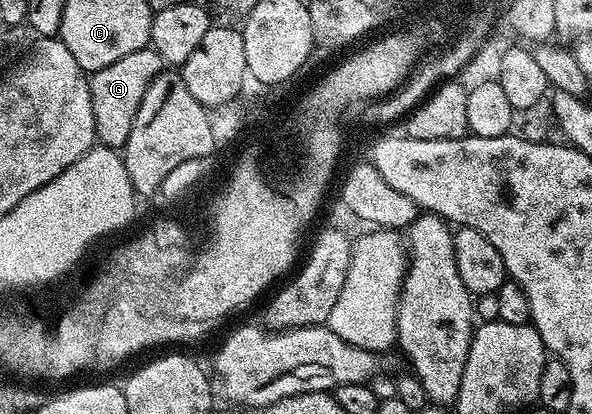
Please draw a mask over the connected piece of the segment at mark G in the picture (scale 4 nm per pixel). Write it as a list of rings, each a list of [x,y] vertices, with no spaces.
[[[149,47],[130,51],[118,63],[110,63],[110,67],[102,67],[102,71],[91,74],[90,103],[94,107],[94,123],[99,144],[110,149],[119,150],[130,135],[130,127],[134,127],[134,115],[138,115],[138,107],[142,107],[142,95],[146,95],[146,87],[165,68],[164,61]]]

